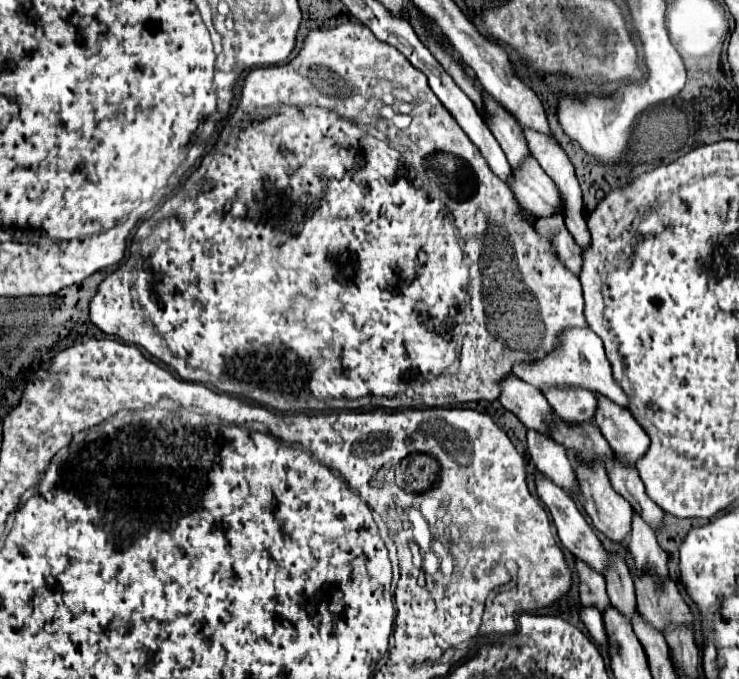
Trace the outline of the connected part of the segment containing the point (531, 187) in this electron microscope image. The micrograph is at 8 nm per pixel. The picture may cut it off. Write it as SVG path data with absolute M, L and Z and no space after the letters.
M534 162L526 174L514 174L514 190L518 190L518 202L536 216L562 214L564 200L546 172Z

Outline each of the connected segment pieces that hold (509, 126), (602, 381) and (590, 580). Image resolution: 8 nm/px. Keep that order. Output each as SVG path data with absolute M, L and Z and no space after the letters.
M484 94L484 98L486 98L486 112L490 114L488 126L494 138L500 142L510 166L518 170L524 164L524 160L532 156L528 142L524 138L524 130L520 130L518 122L514 122L514 118L510 118L510 114L506 114L506 110L502 110L502 106L498 106L494 98L490 98L490 94Z
M590 328L566 330L566 334L562 334L562 346L550 358L544 358L542 362L534 362L534 366L514 366L514 374L538 390L558 388L558 386L564 388L578 386L590 390L592 394L604 396L622 408L630 406L628 394L622 390L622 386L618 386L618 382L612 376L612 366L604 354L602 340Z
M576 560L578 574L580 574L580 600L584 606L594 606L602 614L610 608L610 598L606 594L606 580L600 574L594 574L588 566Z

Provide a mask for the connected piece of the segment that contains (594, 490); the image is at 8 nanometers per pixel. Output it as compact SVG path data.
M578 466L576 476L580 484L580 498L584 500L586 514L592 518L594 528L600 530L604 536L608 536L612 542L626 546L632 532L632 516L634 516L632 506L618 492L614 492L606 470L598 470L598 466L594 466L594 470L590 470L590 466Z

